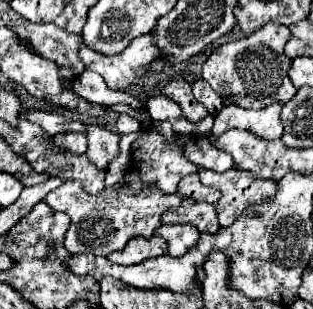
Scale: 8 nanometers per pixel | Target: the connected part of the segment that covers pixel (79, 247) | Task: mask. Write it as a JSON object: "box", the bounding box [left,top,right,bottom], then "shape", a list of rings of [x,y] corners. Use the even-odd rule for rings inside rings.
{"box":[45,172,181,256],"shape":[[[129,172],[123,182],[107,186],[101,194],[91,196],[83,192],[79,180],[67,180],[59,188],[51,190],[45,202],[65,212],[71,218],[71,226],[65,234],[65,248],[71,254],[99,254],[109,256],[115,250],[123,250],[131,238],[151,238],[153,230],[161,226],[161,216],[167,210],[181,206],[179,194],[161,194],[155,188],[143,188],[137,172]]]}

